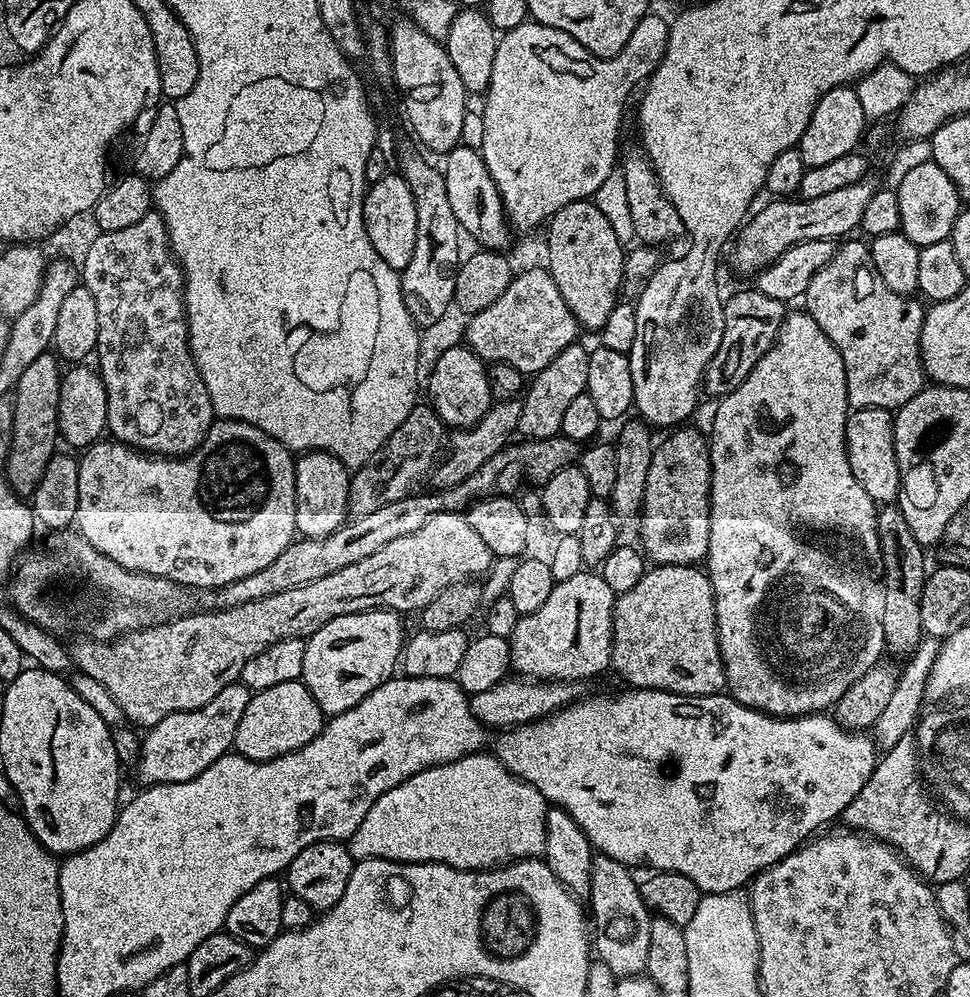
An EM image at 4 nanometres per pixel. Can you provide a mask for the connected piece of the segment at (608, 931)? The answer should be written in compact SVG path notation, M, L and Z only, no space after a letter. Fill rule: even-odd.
M598 854L591 864L591 894L588 905L594 925L594 950L597 959L610 969L617 979L641 975L646 970L650 950L652 913L645 906L639 883L627 865L609 856Z

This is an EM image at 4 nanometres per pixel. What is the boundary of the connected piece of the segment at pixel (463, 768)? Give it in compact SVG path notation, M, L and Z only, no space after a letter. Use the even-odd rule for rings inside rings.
M473 754L464 756L449 764L440 764L437 768L427 768L418 774L414 774L406 782L394 786L394 790L386 790L374 806L370 806L370 814L362 818L362 826L354 830L351 840L347 841L348 852L357 860L393 860L399 864L445 864L451 868L461 868L467 872L478 872L497 866L503 866L513 860L531 860L543 857L546 846L546 814L549 810L549 803L544 795L534 786L524 783L512 772L507 772L503 764L492 754Z

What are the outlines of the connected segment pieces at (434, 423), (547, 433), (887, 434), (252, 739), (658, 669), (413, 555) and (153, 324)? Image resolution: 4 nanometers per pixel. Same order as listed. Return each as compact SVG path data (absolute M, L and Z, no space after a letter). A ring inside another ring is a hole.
M417 402L410 414L406 414L402 426L398 426L398 430L390 434L388 441L363 466L351 473L349 517L370 514L382 506L390 506L390 502L398 502L398 498L413 495L415 488L412 487L423 476L425 479L441 459L442 449L446 444L444 432L446 433L446 425L440 420L440 415L427 403Z
M577 342L566 346L550 366L535 373L522 396L522 418L518 429L521 437L530 440L549 440L560 435L564 411L570 406L571 400L586 391L586 374L590 370L589 349Z
M858 408L848 413L846 454L854 478L877 505L892 506L900 498L900 470L894 448L894 416L886 408Z
M303 679L281 682L278 686L270 686L270 690L253 692L250 706L246 706L246 714L242 714L242 722L238 722L238 730L234 734L234 748L240 755L251 760L273 760L279 756L289 756L294 750L306 746L324 729L326 717L324 711L314 702L310 690Z
M657 564L638 583L616 597L612 611L612 668L632 688L666 690L679 696L719 696L725 691L724 663L718 646L714 590L703 567Z
M439 512L430 518L430 522L426 522L426 526L414 530L414 534L398 538L382 546L382 550L370 554L370 558L362 558L362 562L354 562L354 566L342 566L342 570L334 570L334 574L326 574L326 578L318 578L318 582L306 582L302 586L294 586L294 590L282 590L278 594L270 594L270 598L246 602L234 608L200 610L179 616L166 624L128 632L117 640L81 639L81 644L71 645L72 663L79 671L90 674L90 678L102 682L102 686L110 690L114 702L122 706L125 721L133 720L133 725L141 724L140 728L147 730L170 714L206 706L206 702L210 702L218 690L239 681L242 666L246 666L254 654L262 654L262 650L266 650L266 646L274 646L274 642L282 642L286 638L304 640L326 626L326 622L342 614L373 612L375 608L387 608L401 614L419 613L421 608L434 602L434 598L438 598L446 586L459 580L480 578L480 575L483 577L493 567L492 563L494 557L491 550L486 542L482 542L482 538L478 538L467 515Z
M155 210L150 211L142 218L138 218L138 222L134 222L134 226L126 226L122 230L101 232L98 238L94 238L94 246L90 246L90 254L86 254L86 258L82 262L82 287L90 290L90 295L94 297L94 303L98 310L98 342L94 360L97 360L95 363L98 365L102 382L106 386L107 431L110 433L111 439L126 444L133 450L147 452L153 456L173 458L187 456L207 438L208 431L212 429L214 423L214 413L210 390L206 390L206 382L202 382L202 374L194 362L192 351L188 345L188 321L184 315L184 271L180 269L180 263L176 261L176 257L172 254L172 247L168 245L168 231L160 213Z

